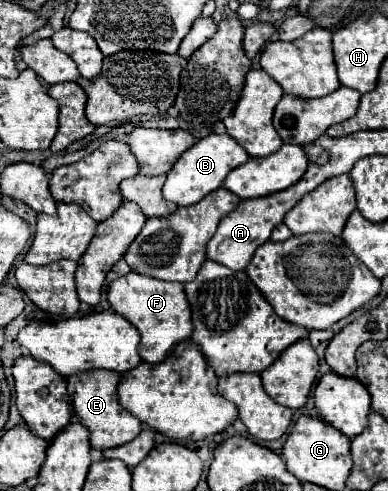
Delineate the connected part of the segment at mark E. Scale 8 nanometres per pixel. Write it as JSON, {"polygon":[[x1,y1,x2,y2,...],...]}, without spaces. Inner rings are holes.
{"polygon":[[84,371,84,375,68,377,68,393,72,397,74,415,90,431,92,449,104,451,110,447,124,445,140,433,140,419,124,411,118,403,116,387,120,383,120,373,116,371]]}

